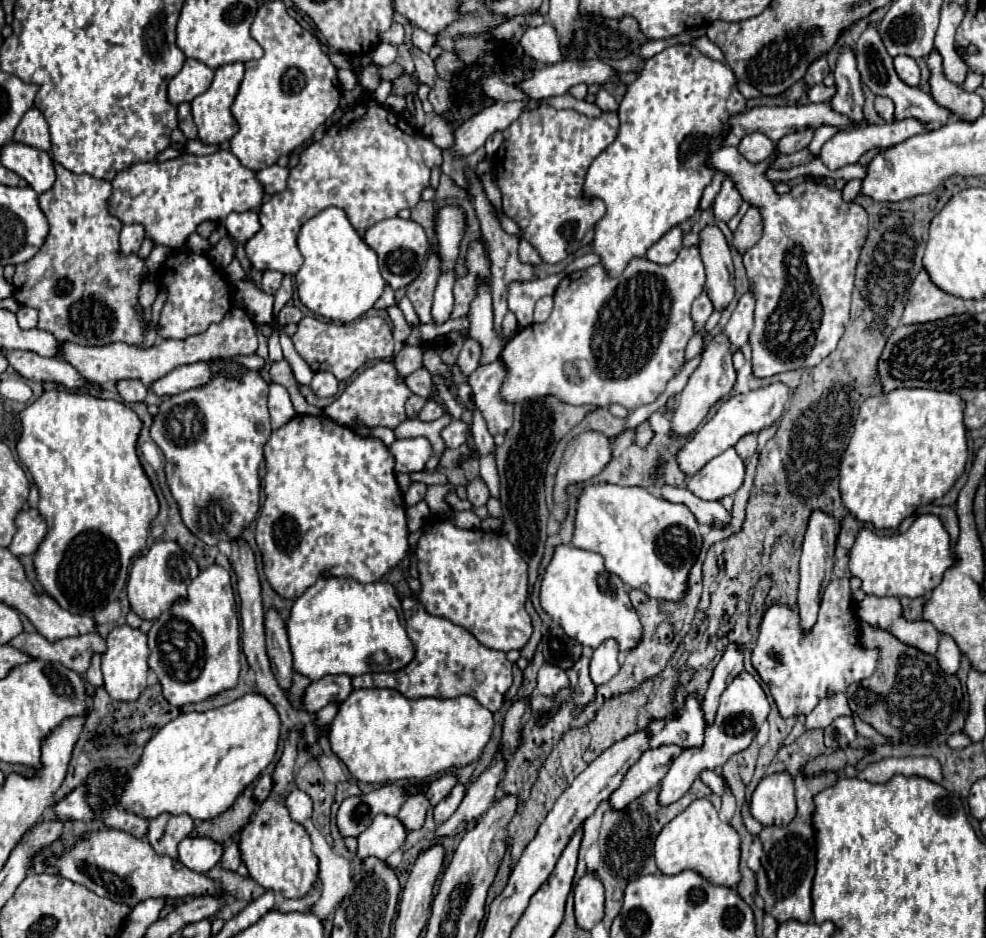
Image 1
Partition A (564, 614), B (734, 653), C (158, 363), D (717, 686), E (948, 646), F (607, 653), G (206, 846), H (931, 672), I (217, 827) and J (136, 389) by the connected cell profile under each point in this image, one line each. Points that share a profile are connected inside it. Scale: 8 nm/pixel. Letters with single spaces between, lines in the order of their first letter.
A
B D
C
E
F
G
H
I
J

